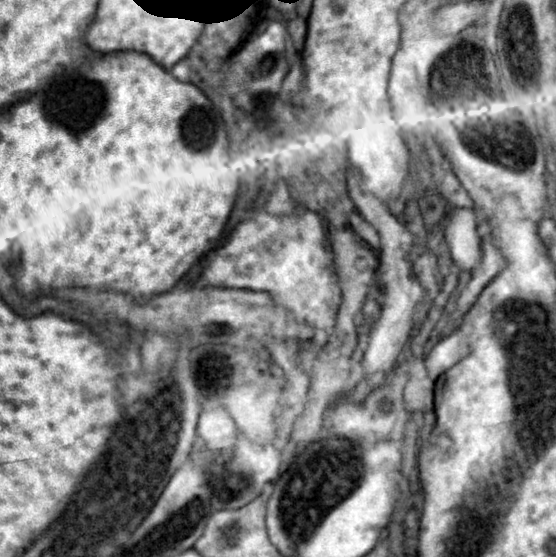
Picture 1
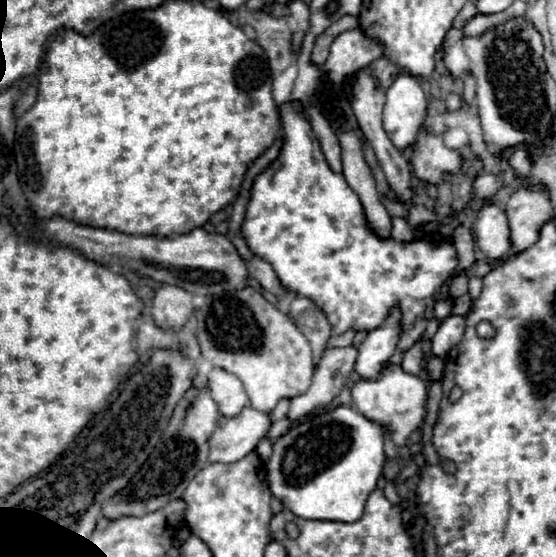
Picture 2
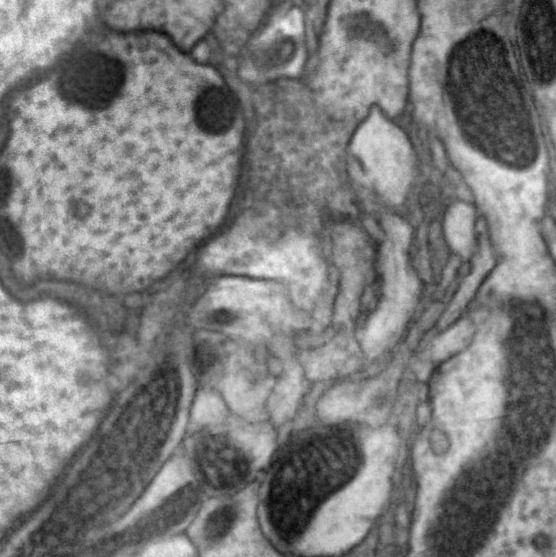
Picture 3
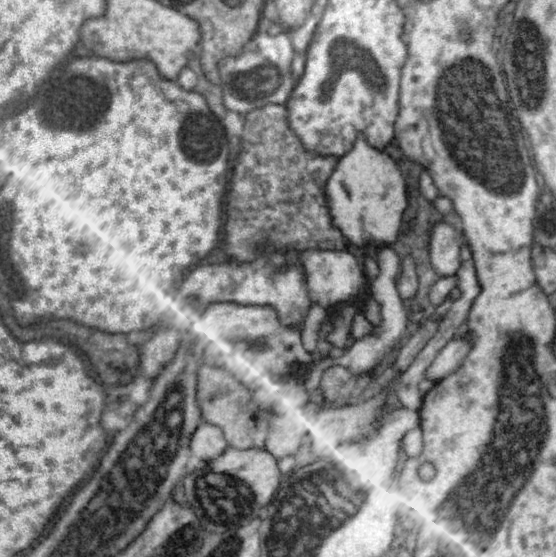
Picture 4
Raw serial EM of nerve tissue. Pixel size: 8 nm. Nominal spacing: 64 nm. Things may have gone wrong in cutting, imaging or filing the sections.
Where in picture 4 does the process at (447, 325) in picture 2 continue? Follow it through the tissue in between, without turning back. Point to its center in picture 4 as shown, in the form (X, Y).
(448, 361)

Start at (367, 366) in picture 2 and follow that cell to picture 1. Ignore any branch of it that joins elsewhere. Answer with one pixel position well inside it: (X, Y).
(401, 292)

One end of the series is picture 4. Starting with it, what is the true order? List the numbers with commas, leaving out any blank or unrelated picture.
4, 3, 1, 2

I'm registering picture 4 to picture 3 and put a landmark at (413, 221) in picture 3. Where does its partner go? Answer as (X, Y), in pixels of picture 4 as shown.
(400, 248)

